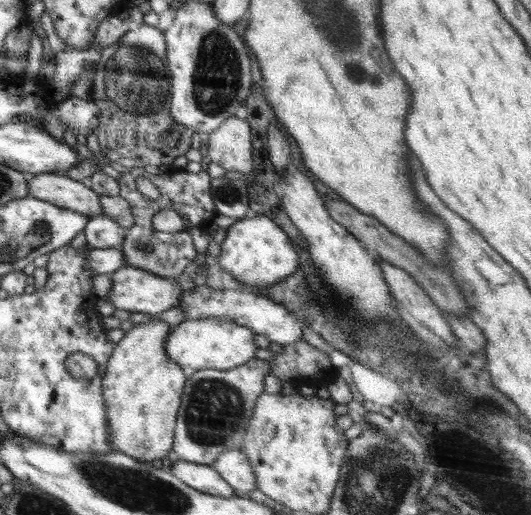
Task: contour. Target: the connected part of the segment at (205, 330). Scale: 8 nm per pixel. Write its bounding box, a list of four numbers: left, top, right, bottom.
[165,316,257,377]

